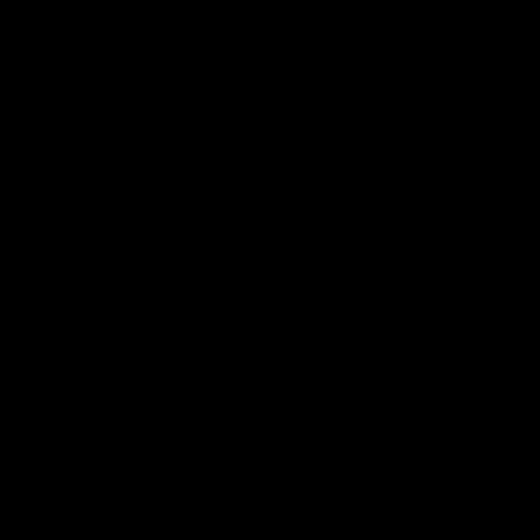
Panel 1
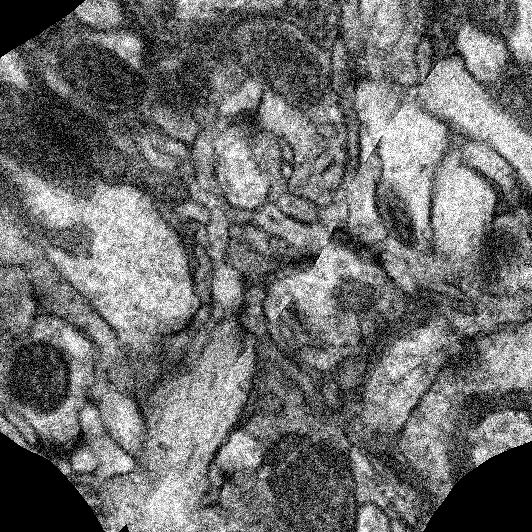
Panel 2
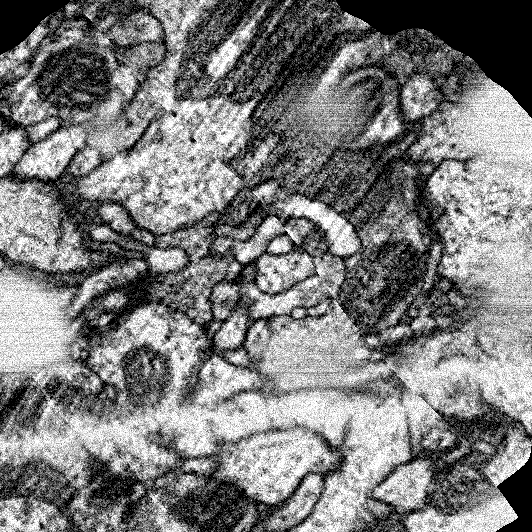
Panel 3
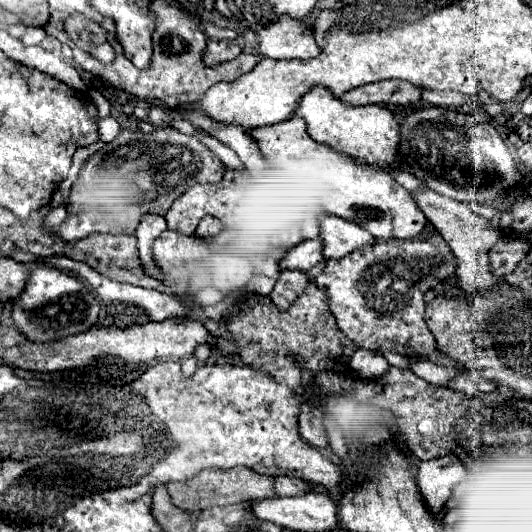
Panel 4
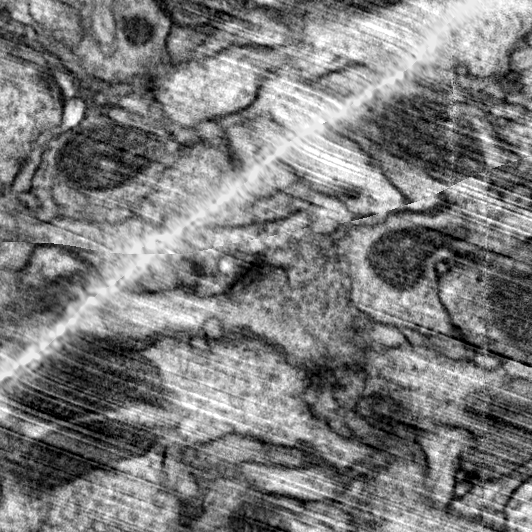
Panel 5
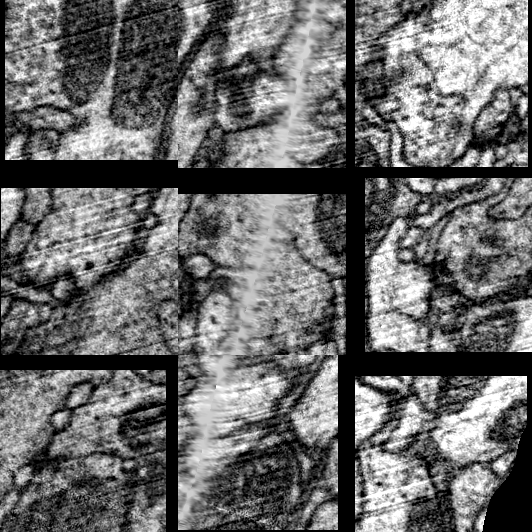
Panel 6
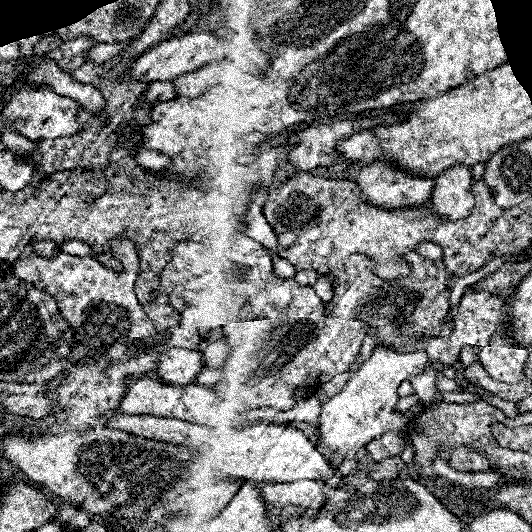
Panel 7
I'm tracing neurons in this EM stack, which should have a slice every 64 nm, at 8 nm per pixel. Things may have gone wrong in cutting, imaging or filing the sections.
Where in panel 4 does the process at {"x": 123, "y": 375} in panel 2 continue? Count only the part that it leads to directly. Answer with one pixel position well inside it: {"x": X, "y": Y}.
{"x": 285, "y": 486}

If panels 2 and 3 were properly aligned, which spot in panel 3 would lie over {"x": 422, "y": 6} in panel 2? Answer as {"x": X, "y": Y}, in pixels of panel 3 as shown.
{"x": 465, "y": 408}

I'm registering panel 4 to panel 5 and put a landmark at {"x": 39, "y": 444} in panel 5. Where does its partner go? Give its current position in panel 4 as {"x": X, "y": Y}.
{"x": 30, "y": 476}

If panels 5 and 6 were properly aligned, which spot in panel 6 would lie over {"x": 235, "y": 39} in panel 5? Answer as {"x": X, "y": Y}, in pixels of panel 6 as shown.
{"x": 420, "y": 382}

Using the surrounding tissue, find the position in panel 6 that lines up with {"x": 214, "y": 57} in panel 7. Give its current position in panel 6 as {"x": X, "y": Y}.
{"x": 34, "y": 138}

